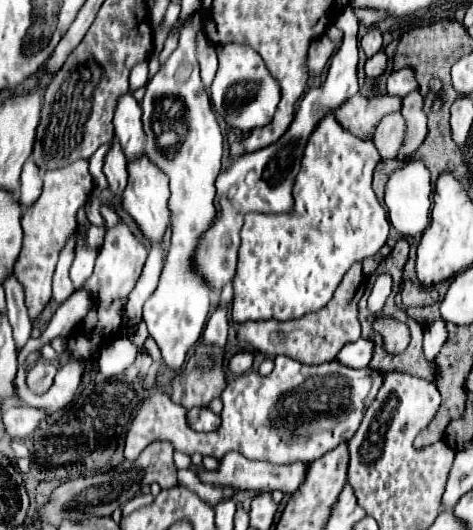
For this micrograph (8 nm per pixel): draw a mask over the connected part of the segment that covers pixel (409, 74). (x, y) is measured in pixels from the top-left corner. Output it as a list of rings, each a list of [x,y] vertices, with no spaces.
[[[400,68],[400,70],[392,70],[386,78],[386,92],[390,96],[398,96],[398,98],[406,98],[406,94],[418,90],[418,82],[414,76],[412,68]]]

